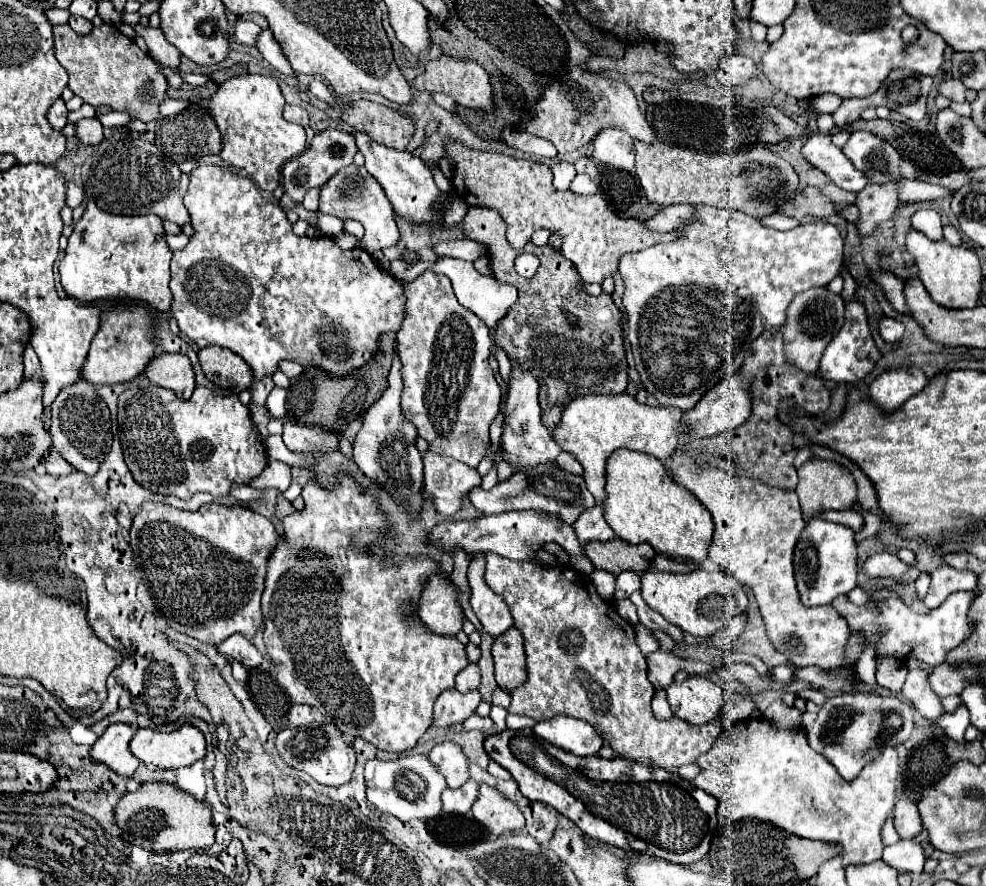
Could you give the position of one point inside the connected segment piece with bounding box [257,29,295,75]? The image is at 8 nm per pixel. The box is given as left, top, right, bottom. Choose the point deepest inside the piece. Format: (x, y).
(269, 49)

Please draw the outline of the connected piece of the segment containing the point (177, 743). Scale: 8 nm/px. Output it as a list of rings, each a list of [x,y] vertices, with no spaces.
[[[183,725],[173,733],[139,729],[129,747],[143,765],[157,769],[179,769],[205,757],[205,737],[193,725]]]

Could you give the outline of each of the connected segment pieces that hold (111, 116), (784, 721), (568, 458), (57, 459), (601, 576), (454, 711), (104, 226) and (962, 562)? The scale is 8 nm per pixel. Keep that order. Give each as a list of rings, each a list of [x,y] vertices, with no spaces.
[[[109,111],[109,113],[105,113],[105,115],[97,115],[97,119],[99,119],[99,123],[101,123],[103,127],[123,127],[125,123],[131,121],[129,115],[117,113],[117,111]]]
[[[773,703],[763,715],[765,719],[771,719],[775,727],[801,727],[801,713],[783,703]]]
[[[561,453],[561,455],[557,457],[557,465],[559,465],[561,469],[565,469],[567,473],[583,475],[583,467],[581,467],[579,461],[577,461],[573,455],[569,455],[569,453]]]
[[[49,449],[49,451],[43,455],[41,463],[43,463],[43,467],[47,469],[47,473],[53,475],[53,477],[69,475],[69,473],[73,471],[73,467],[71,467],[71,465],[69,465],[69,463],[67,463],[55,449]]]
[[[595,569],[593,575],[589,575],[593,585],[597,587],[597,593],[603,597],[603,599],[611,599],[613,593],[615,593],[615,577],[603,569]]]
[[[449,689],[441,693],[435,701],[435,713],[433,713],[433,727],[451,727],[453,723],[461,723],[469,719],[481,697],[477,691],[459,693],[457,689]]]
[[[87,201],[83,217],[69,235],[59,273],[65,293],[79,301],[131,299],[143,301],[157,311],[169,311],[173,299],[169,289],[169,261],[171,249],[165,243],[163,219],[157,215],[113,215]]]
[[[949,553],[945,555],[945,561],[952,567],[963,570],[966,567],[968,561],[968,553]]]

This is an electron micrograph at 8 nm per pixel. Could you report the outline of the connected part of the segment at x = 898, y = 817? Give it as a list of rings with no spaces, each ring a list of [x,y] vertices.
[[[899,799],[895,805],[895,827],[901,839],[915,839],[923,831],[923,821],[917,803],[911,799]]]

